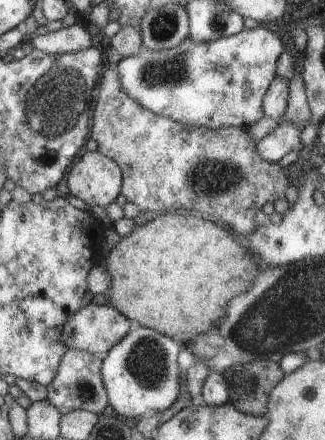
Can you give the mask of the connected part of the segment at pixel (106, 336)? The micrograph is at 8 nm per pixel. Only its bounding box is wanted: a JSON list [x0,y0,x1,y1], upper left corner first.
[61,303,135,358]

